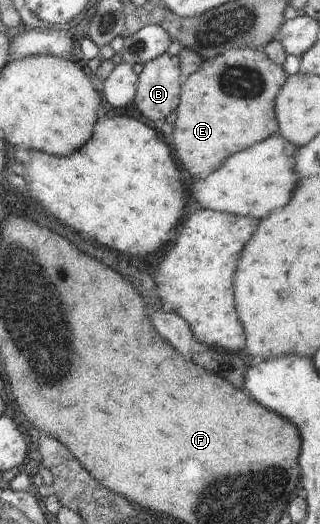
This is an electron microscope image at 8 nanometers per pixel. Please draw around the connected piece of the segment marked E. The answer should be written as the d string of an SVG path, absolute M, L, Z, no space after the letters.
M233 48L203 61L194 74L182 79L180 104L175 111L177 119L173 124L173 133L167 137L179 166L197 178L204 178L221 169L230 155L277 135L278 119L274 101L287 78L284 67L274 64L261 49Z

